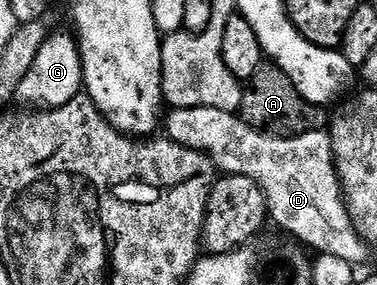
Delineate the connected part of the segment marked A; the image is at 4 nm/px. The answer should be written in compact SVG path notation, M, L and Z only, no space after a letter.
M271 62L261 64L258 71L246 82L238 115L250 127L266 132L269 136L301 136L307 132L322 132L330 124L329 113L319 104L306 102L306 98L298 94L294 82L290 82L284 71Z

